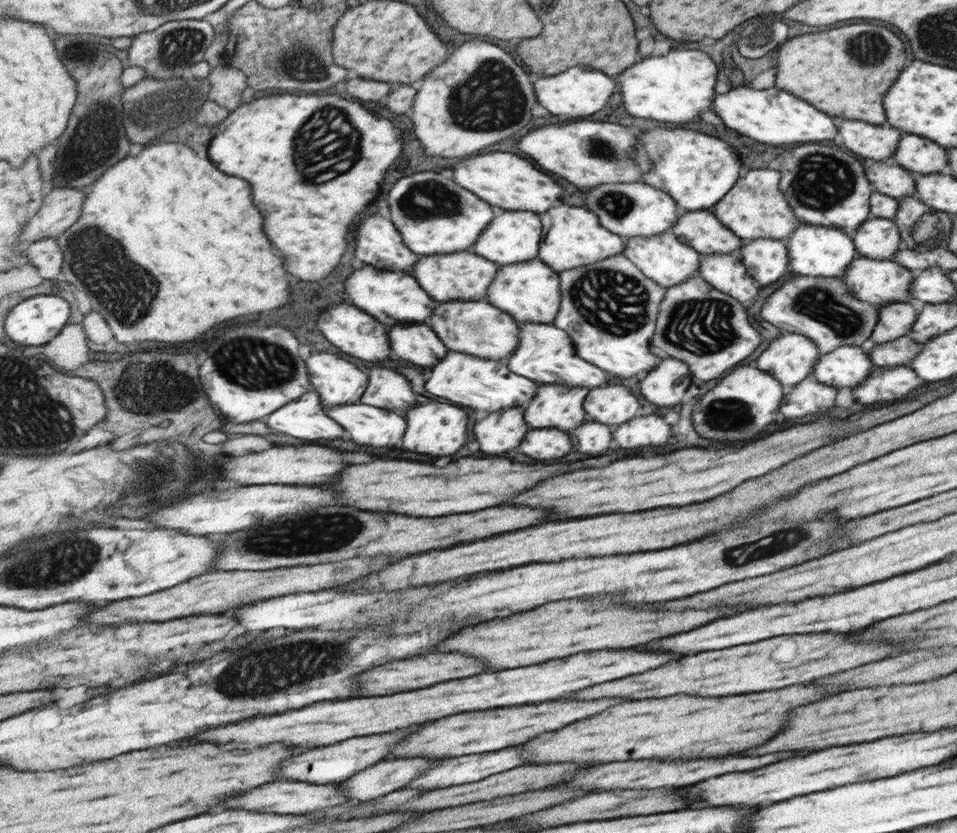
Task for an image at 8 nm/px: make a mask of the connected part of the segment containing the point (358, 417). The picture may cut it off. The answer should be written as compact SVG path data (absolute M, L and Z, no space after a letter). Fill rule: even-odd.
M341 404L333 408L330 414L334 414L334 420L342 422L342 426L346 426L362 446L394 446L406 430L406 420L402 416L382 408L364 404Z

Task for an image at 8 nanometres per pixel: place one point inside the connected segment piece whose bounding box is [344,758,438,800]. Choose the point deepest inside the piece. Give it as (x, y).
(385, 777)

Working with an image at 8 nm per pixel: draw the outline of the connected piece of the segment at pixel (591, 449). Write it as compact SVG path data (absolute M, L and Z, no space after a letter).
M595 420L584 421L580 428L568 432L570 438L574 438L574 448L584 454L602 454L608 450L612 442L612 432L608 424Z

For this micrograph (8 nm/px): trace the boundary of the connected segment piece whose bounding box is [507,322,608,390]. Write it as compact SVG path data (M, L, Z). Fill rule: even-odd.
M518 322L519 344L518 349L513 353L507 366L514 374L519 374L534 380L537 384L564 384L566 386L584 386L592 390L602 386L606 382L606 372L596 368L594 364L584 362L576 356L576 350L572 346L570 336L552 326L552 324L534 324L533 322Z

